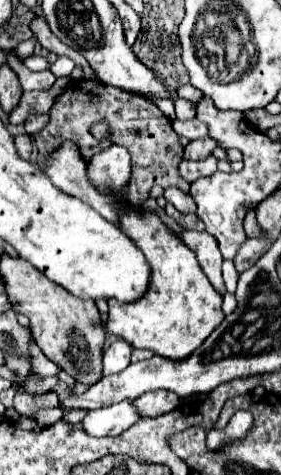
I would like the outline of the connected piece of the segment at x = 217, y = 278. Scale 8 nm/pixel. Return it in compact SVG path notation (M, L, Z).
M183 231L181 239L197 255L199 265L203 267L205 275L209 277L213 287L223 295L225 293L225 285L223 285L223 279L221 279L223 257L221 257L221 251L217 249L217 239L209 237L209 233L203 233L201 237L193 237L193 231Z

